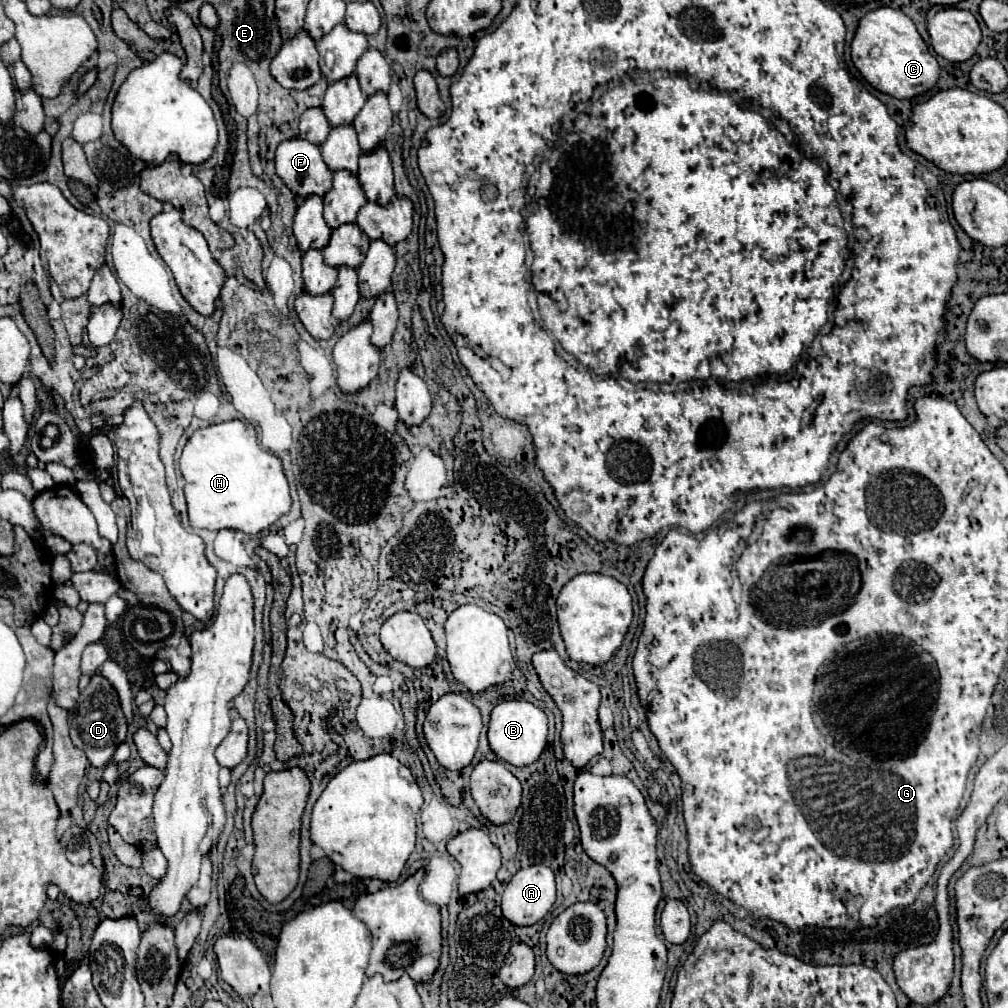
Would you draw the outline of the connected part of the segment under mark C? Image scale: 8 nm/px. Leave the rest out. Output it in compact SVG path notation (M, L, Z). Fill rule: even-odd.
M889 6L871 10L859 20L851 42L851 60L875 90L899 100L927 92L939 78L939 64L935 56L931 56L911 18ZM875 48L879 48L879 56L875 56Z

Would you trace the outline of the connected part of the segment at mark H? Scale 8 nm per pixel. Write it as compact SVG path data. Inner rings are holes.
M229 420L197 430L183 448L179 460L185 478L185 498L193 528L233 528L257 534L291 510L289 484L281 460L257 444L251 424Z

